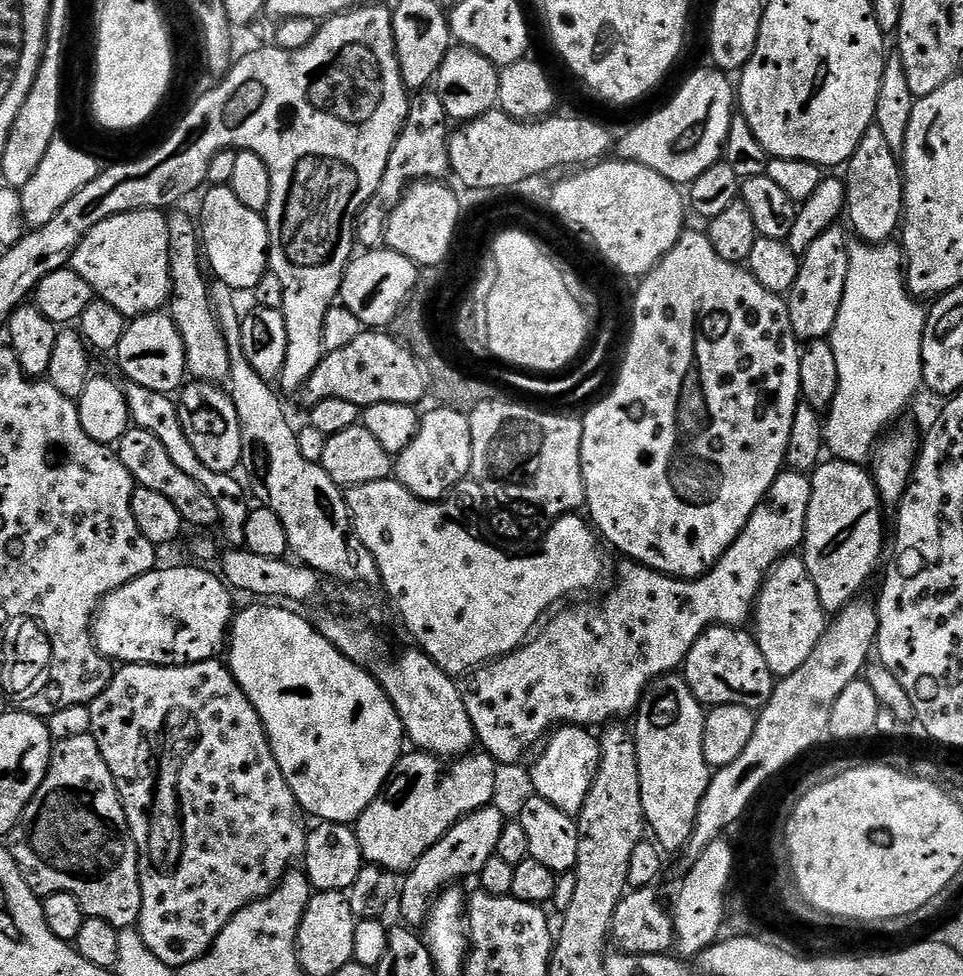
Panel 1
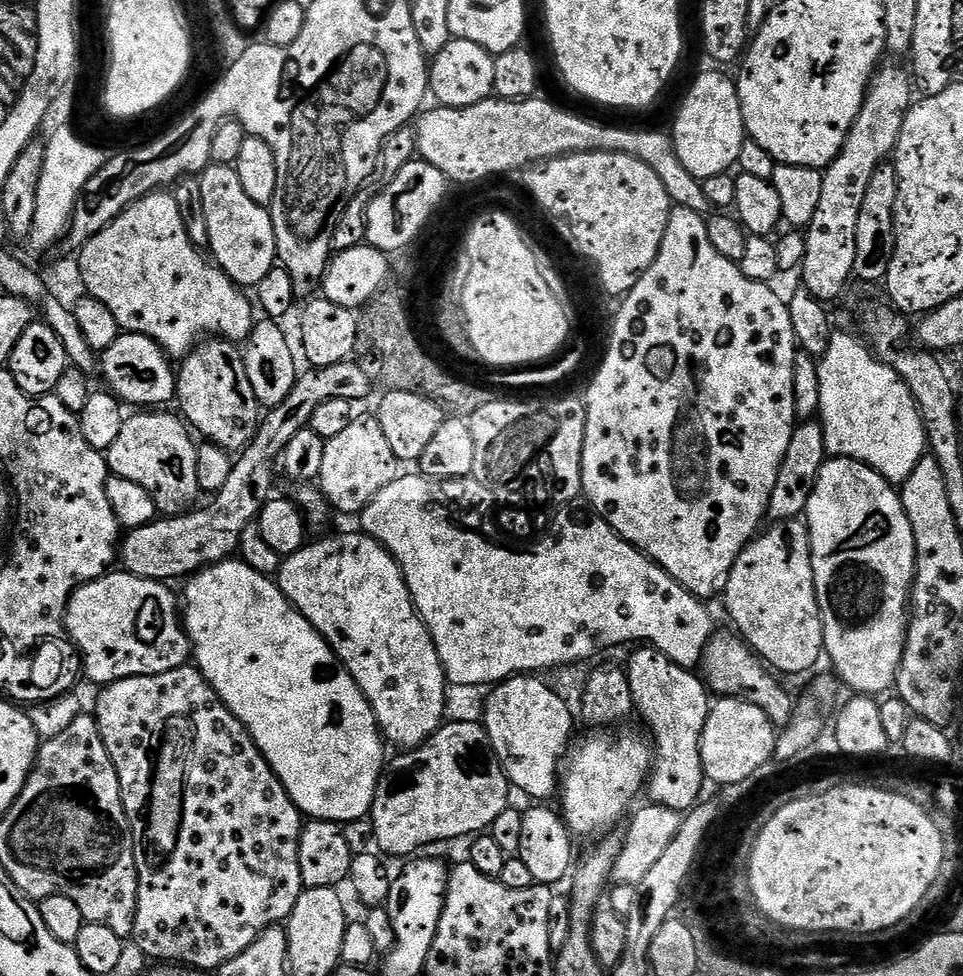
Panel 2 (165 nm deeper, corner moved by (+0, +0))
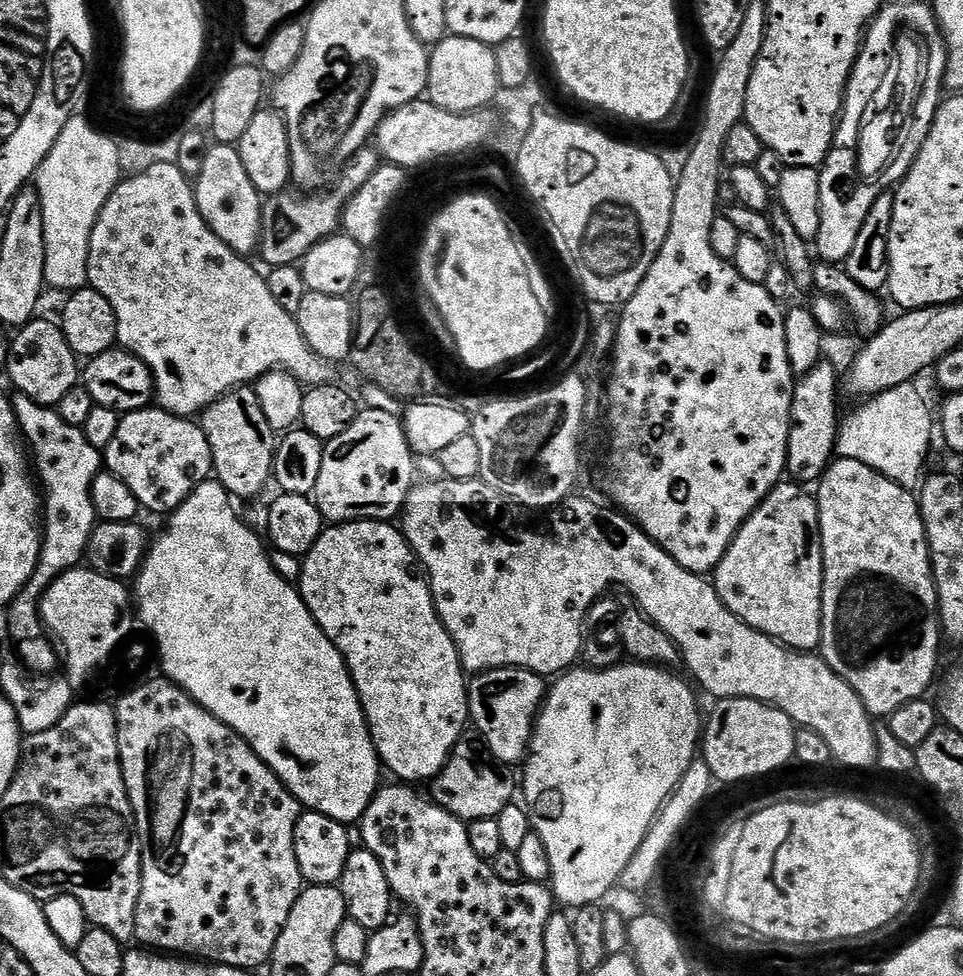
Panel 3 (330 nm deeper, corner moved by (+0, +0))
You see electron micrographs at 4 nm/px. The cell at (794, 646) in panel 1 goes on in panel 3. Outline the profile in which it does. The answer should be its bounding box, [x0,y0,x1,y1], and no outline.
[714,482,824,653]

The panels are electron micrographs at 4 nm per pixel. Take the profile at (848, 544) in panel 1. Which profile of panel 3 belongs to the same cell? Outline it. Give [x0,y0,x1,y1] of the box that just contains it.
[814,459,942,718]

